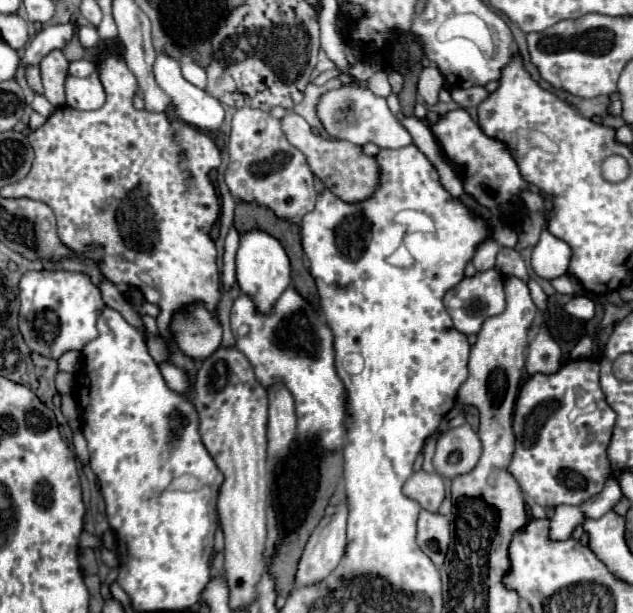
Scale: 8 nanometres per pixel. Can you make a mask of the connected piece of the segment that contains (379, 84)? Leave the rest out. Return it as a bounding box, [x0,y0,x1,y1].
[367,71,391,97]

